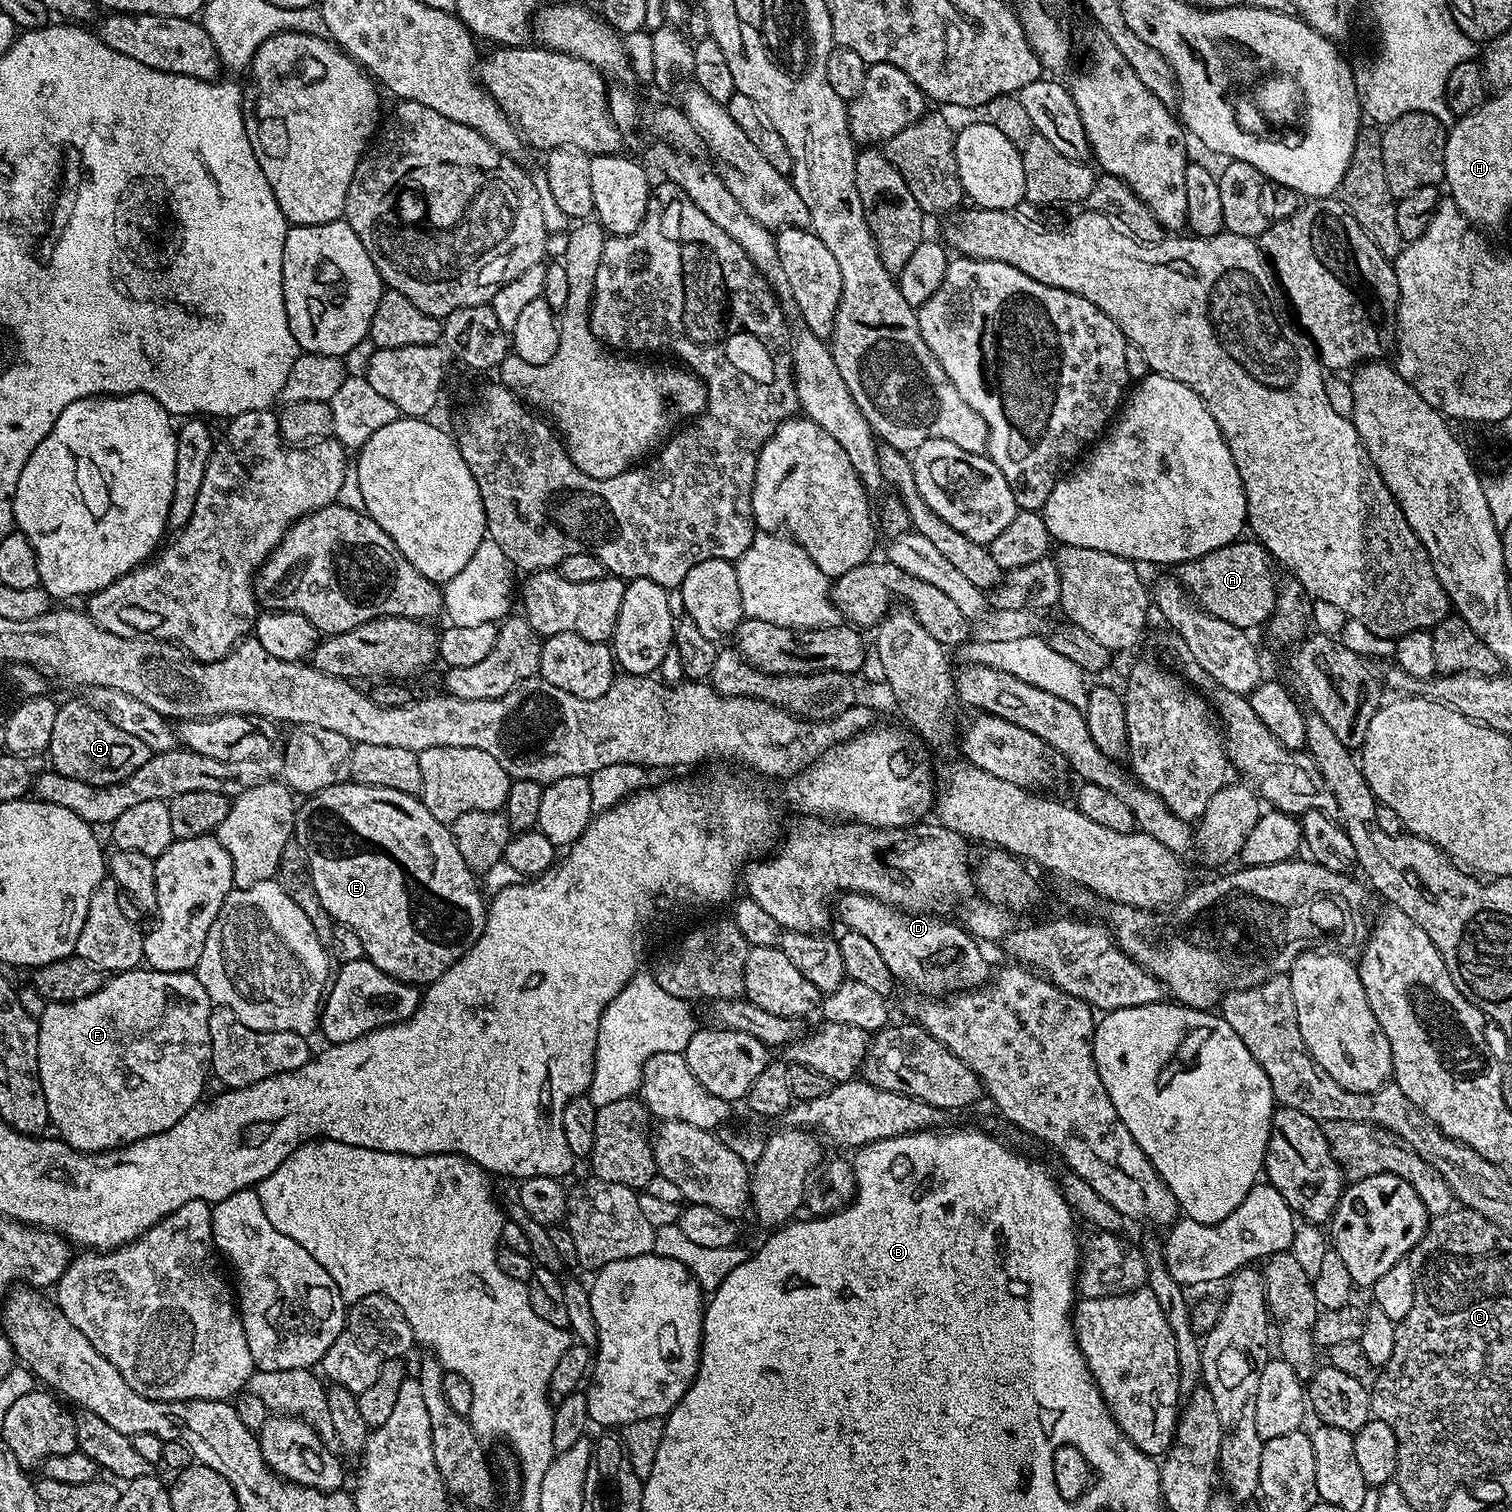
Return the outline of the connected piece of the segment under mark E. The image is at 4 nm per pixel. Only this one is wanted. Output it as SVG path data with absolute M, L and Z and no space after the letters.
M345 782L342 784L330 785L309 795L296 809L296 823L294 825L294 840L301 849L306 850L308 869L314 882L314 890L322 902L322 906L332 915L336 924L345 924L358 934L358 938L364 947L365 957L378 966L388 976L394 976L398 980L403 980L406 984L413 986L427 986L432 981L437 980L442 973L450 970L474 942L484 929L484 918L486 915L486 900L480 897L480 892L476 889L477 877L471 868L466 866L462 854L458 854L458 846L454 842L449 825L438 822L430 810L426 810L423 800L407 792L390 790L389 788L375 788L369 784L357 784L355 782Z

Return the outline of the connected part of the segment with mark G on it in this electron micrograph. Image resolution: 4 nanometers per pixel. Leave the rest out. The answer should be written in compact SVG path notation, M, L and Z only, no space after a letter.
M61 703L56 709L54 734L50 734L46 749L47 755L52 755L51 767L66 778L84 781L96 788L120 784L130 778L134 770L138 770L142 762L148 760L149 746L141 738L130 734L127 727L108 720L78 704Z

